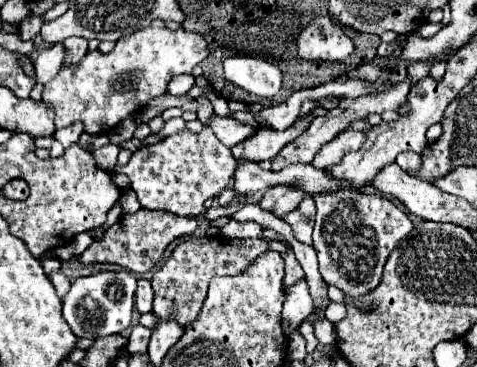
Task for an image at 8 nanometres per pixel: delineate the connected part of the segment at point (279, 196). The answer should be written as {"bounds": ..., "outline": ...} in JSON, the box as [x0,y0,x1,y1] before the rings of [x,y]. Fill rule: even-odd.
{"bounds":[258,187,304,217],"outline":[[[270,187],[262,199],[258,201],[258,205],[262,209],[272,211],[276,217],[282,217],[288,211],[294,211],[300,203],[300,199],[304,199],[304,191],[296,189],[296,187]]]}

